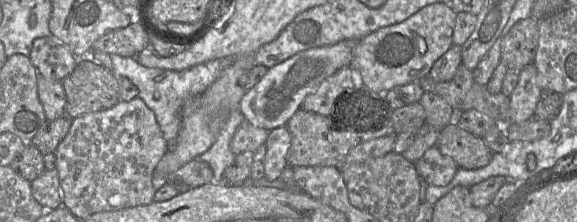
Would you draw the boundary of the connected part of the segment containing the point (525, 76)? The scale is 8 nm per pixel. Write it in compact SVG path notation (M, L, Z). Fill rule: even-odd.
M530 63L520 71L519 81L509 96L510 123L521 123L531 119L541 93L537 68Z

